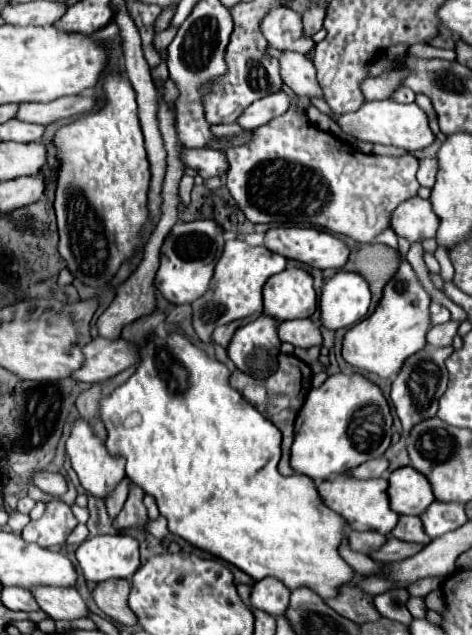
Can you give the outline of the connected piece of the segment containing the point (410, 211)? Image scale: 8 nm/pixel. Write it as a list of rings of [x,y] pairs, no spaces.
[[[419,196],[399,204],[391,218],[393,232],[409,240],[411,244],[435,238],[437,226],[439,226],[439,218],[431,210],[431,202]]]

